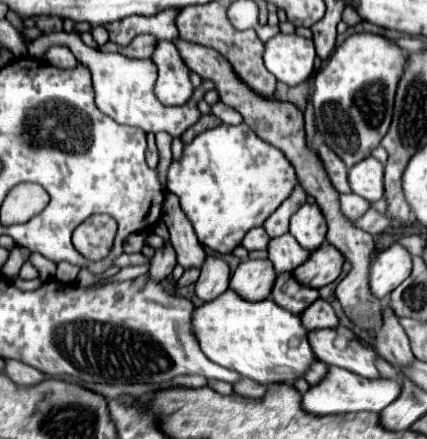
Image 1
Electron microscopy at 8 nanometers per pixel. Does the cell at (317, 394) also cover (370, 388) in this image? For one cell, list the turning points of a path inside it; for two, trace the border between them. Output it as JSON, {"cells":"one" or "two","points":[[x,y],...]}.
{"cells":"one","points":[[343,396]]}

